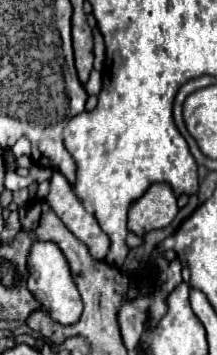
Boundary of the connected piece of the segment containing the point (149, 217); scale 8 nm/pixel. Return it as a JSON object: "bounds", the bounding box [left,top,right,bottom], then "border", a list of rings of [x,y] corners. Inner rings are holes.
{"bounds":[129,182,177,236],"border":[[[155,182],[129,206],[129,230],[137,236],[165,228],[177,216],[177,196],[165,182]]]}

